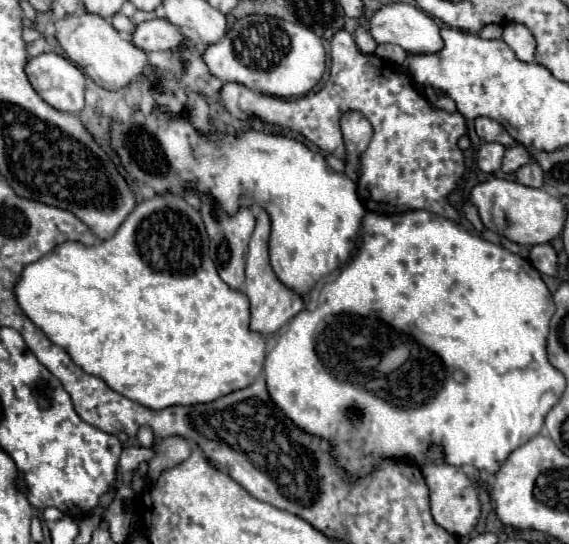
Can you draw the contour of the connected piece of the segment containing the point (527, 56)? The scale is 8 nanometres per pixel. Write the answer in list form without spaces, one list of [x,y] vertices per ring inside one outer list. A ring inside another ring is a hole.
[[[509,22],[503,26],[503,40],[523,62],[535,62],[535,36],[525,28],[525,24]]]

